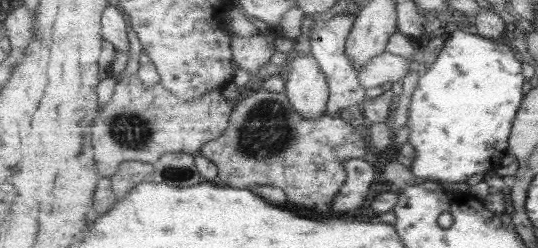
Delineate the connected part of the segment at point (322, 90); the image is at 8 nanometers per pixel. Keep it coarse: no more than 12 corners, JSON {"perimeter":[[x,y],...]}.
{"perimeter":[[311,51],[294,53],[286,93],[306,118],[328,113],[331,86]]}

